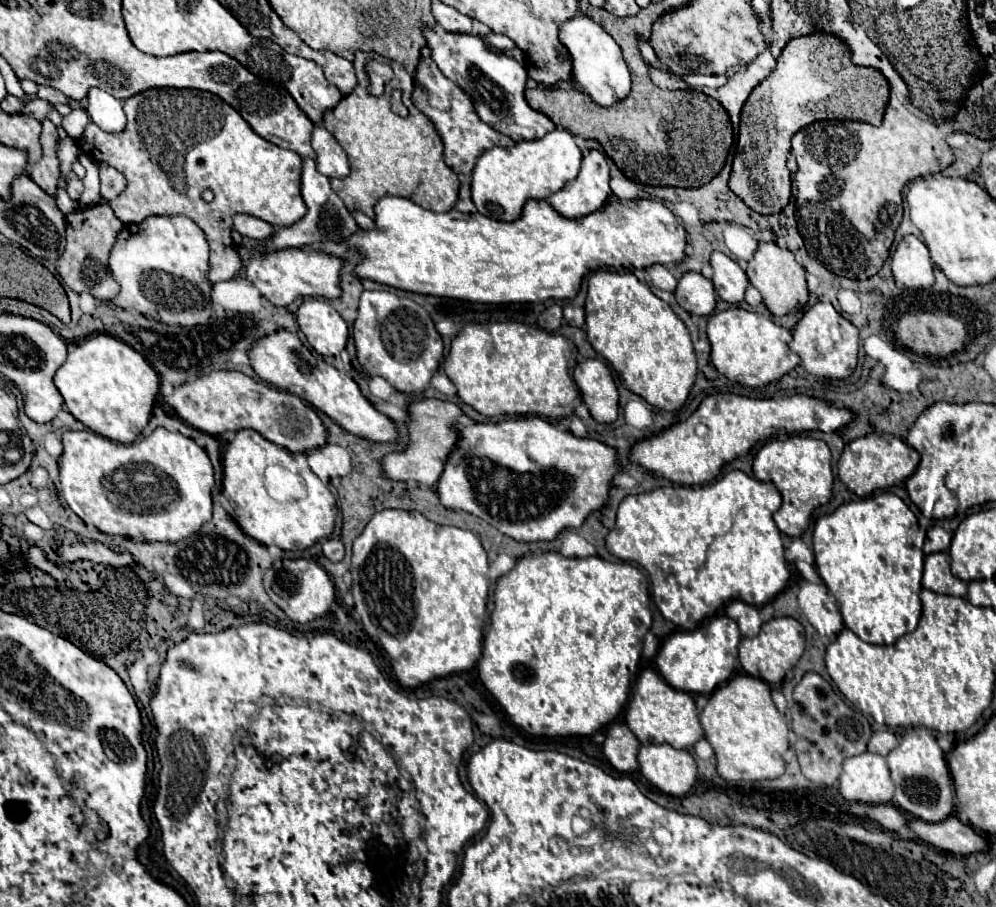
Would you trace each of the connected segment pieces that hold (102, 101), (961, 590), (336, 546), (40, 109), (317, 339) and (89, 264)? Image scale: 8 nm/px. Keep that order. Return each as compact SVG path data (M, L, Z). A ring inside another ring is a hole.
M90 89L86 113L106 133L120 133L126 127L122 101L102 89Z
M932 553L924 559L922 585L924 589L930 589L934 593L944 593L954 597L966 597L968 589L968 585L962 579L952 575L948 553Z
M326 539L322 545L324 557L330 561L342 561L344 559L344 545L338 539Z
M34 97L34 99L30 99L28 103L24 103L24 107L22 107L22 113L26 113L26 115L32 115L32 117L36 117L38 121L44 121L44 119L46 119L46 115L48 115L46 101L42 101L42 99Z
M306 297L296 313L300 331L320 355L338 355L346 347L348 325L330 303Z
M96 205L66 217L66 249L56 263L56 271L66 287L76 293L90 293L98 301L112 301L120 291L108 269L108 255L124 225L116 219L110 205Z

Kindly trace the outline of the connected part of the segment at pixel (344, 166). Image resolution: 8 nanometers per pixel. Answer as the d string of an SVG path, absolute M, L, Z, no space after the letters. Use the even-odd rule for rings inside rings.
M322 121L314 127L312 147L316 151L316 165L322 175L326 175L330 179L342 179L342 177L350 175L348 157L344 155L342 147L336 143L336 139L332 139L332 133L328 133L328 129L324 127Z

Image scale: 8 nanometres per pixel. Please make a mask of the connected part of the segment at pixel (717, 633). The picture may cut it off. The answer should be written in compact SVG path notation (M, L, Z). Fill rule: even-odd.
M716 617L706 627L698 627L694 631L676 631L672 633L660 647L656 655L656 665L660 675L668 681L668 685L688 691L688 693L702 693L710 695L718 685L726 683L736 665L738 657L738 643L742 635L730 617Z

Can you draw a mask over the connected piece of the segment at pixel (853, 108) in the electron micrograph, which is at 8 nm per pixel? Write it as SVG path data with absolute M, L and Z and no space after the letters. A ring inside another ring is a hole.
M806 35L800 39L792 39L782 55L776 61L772 73L754 87L750 97L746 99L740 113L740 135L738 135L738 151L734 155L734 165L730 173L730 189L756 213L774 215L780 213L790 201L790 171L786 169L786 159L790 153L790 141L794 133L814 121L824 119L850 119L864 121L870 125L880 125L884 111L888 105L888 81L882 73L866 67L856 67L850 61L848 47L836 39L834 35Z

